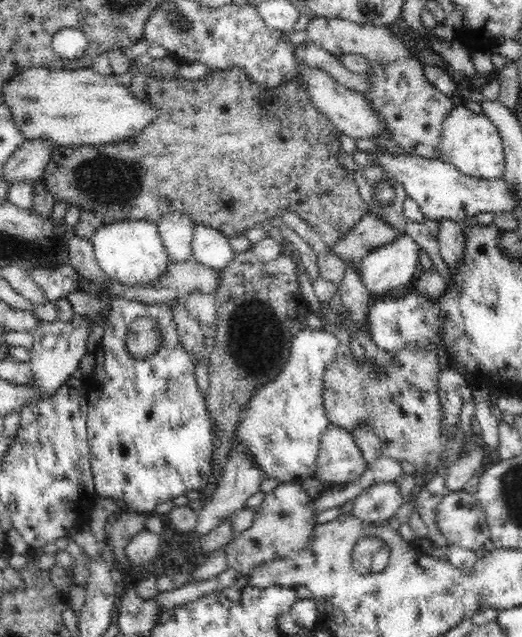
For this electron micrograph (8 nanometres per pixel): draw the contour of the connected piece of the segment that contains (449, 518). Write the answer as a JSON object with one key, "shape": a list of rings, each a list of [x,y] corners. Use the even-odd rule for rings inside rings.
{"shape":[[[465,490],[450,492],[437,506],[438,530],[451,546],[469,551],[483,549],[490,527],[477,497]]]}

